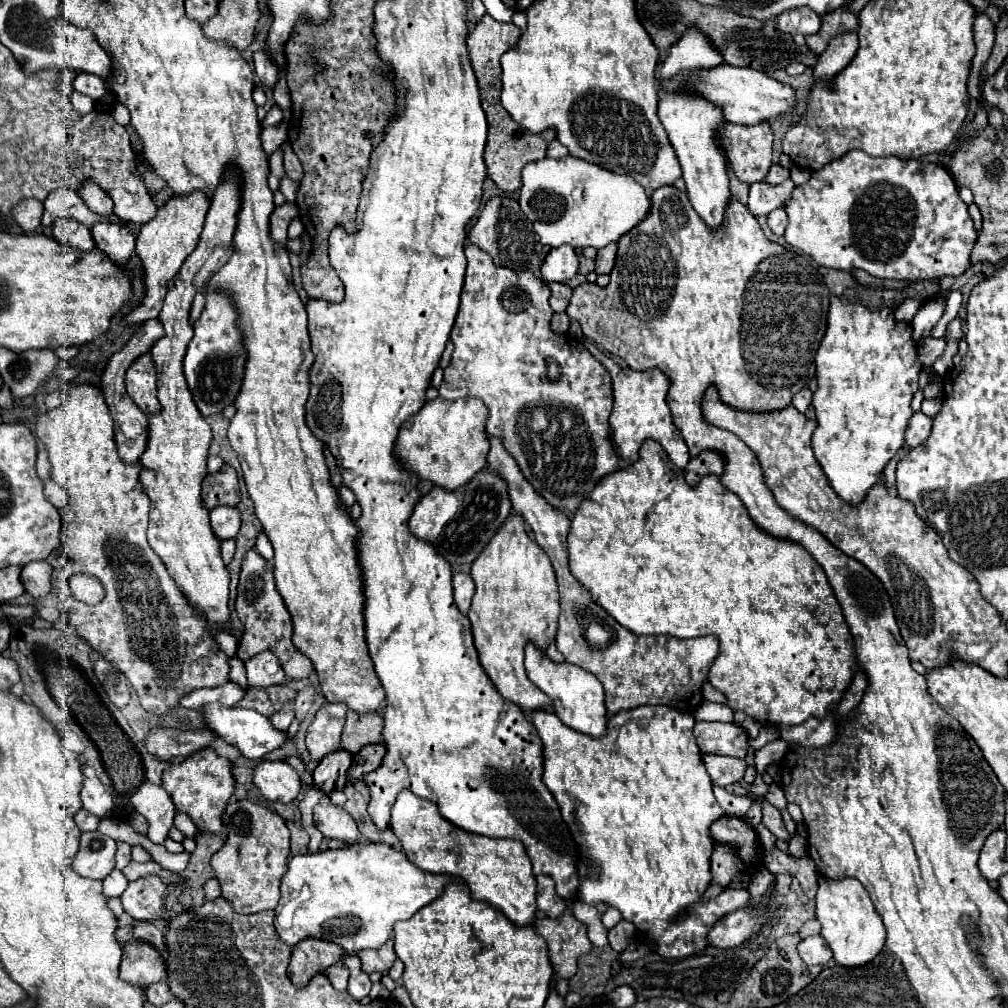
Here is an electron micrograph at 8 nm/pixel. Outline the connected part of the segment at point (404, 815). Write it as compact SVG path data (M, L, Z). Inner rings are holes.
M410 790L398 794L396 804L392 806L390 828L400 838L406 856L422 872L460 876L468 882L476 900L502 910L502 914L518 926L532 924L536 912L536 880L532 876L530 858L520 840L488 838L460 830L440 816L434 802L420 798Z

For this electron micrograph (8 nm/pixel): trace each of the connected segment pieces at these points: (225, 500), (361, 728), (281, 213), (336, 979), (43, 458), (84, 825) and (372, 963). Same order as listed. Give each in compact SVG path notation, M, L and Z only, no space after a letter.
M224 464L218 472L208 474L202 482L202 500L206 508L216 508L220 504L236 506L240 500L236 470L230 464Z
M348 710L348 718L342 730L340 748L352 756L366 744L378 744L382 740L382 716L380 714L356 714Z
M284 204L284 206L280 206L272 212L272 216L270 216L270 234L276 242L286 244L286 240L288 240L286 228L288 228L288 224L294 216L296 216L296 208L290 206L290 204Z
M334 964L334 966L330 966L330 968L326 970L326 976L330 978L330 982L334 984L336 990L346 990L348 974L350 974L350 972L348 972L344 966L340 966L340 964Z
M40 446L40 450L38 450L36 470L38 470L38 476L40 478L50 478L50 462L48 462L48 454L46 454L46 448L44 446Z
M84 808L78 810L78 814L76 814L76 824L78 824L78 828L80 828L82 832L92 832L92 830L96 830L96 828L98 828L98 822L100 822L100 820L98 820L94 814L86 812Z
M388 940L382 948L376 948L376 950L362 950L358 952L360 960L362 960L362 970L364 972L386 972L390 970L390 966L394 964L396 960L396 954L394 954L394 940Z

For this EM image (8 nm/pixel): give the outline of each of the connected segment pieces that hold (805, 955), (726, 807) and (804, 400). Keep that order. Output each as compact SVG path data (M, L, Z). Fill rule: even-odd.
M822 936L804 938L804 940L798 944L798 952L800 952L800 958L802 958L808 966L826 966L826 964L832 960L830 946L824 942Z
M718 786L714 788L714 796L716 796L718 804L722 806L722 810L730 816L746 816L750 806L754 804L750 796L732 796L724 788L718 788Z
M802 388L802 390L794 396L794 400L792 400L792 404L794 404L800 412L806 412L806 408L810 406L810 402L812 402L812 392L810 392L808 388Z

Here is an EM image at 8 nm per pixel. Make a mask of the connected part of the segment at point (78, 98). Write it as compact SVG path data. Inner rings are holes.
M75 90L70 96L70 101L73 108L81 115L89 114L97 108L97 102L95 100Z

